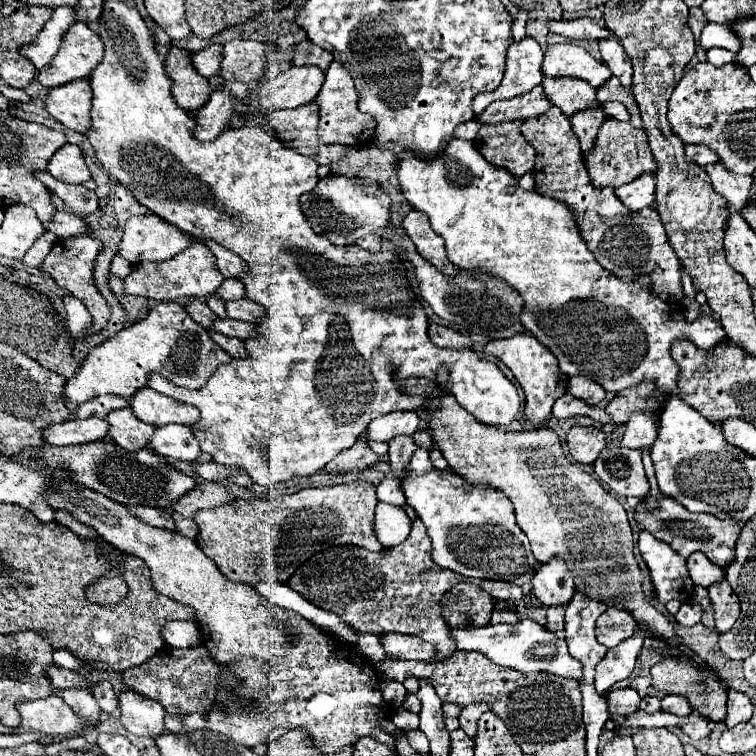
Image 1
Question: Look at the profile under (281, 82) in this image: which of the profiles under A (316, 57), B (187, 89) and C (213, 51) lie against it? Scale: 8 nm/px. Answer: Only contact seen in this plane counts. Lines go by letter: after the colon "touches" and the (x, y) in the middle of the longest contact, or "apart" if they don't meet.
A: touches (309, 64)
B: apart
C: apart

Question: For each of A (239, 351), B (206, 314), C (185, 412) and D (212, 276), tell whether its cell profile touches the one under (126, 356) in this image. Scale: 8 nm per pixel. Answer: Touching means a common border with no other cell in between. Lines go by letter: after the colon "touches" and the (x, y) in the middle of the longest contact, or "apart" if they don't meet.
A: touches (220, 346)
B: touches (194, 320)
C: touches (137, 390)
D: touches (166, 301)

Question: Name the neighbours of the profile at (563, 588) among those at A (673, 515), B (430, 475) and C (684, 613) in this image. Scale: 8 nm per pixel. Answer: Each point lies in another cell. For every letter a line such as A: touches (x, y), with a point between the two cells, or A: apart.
A: apart
B: touches (534, 573)
C: apart

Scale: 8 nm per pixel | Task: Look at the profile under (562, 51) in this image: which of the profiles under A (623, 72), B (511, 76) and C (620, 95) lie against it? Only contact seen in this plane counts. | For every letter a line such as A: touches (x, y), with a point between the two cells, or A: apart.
A: touches (607, 66)
B: touches (541, 64)
C: touches (604, 81)

